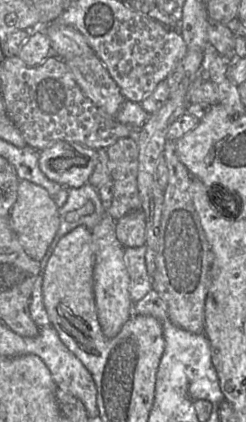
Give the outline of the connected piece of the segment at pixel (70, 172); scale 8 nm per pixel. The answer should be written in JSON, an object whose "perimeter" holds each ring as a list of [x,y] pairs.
{"perimeter":[[[57,141],[39,152],[44,175],[67,188],[79,188],[89,181],[97,150],[76,142]]]}

